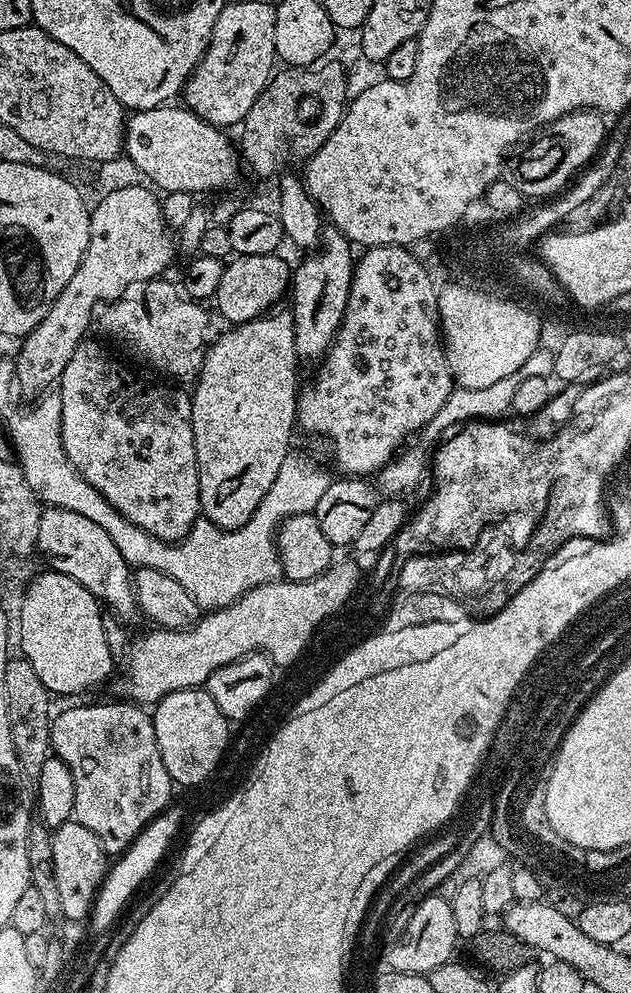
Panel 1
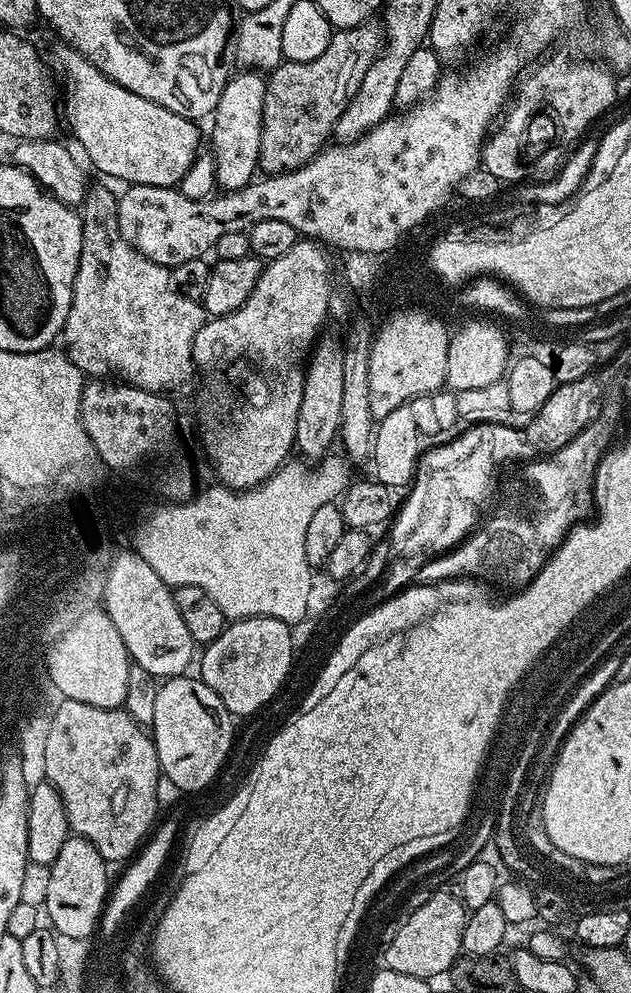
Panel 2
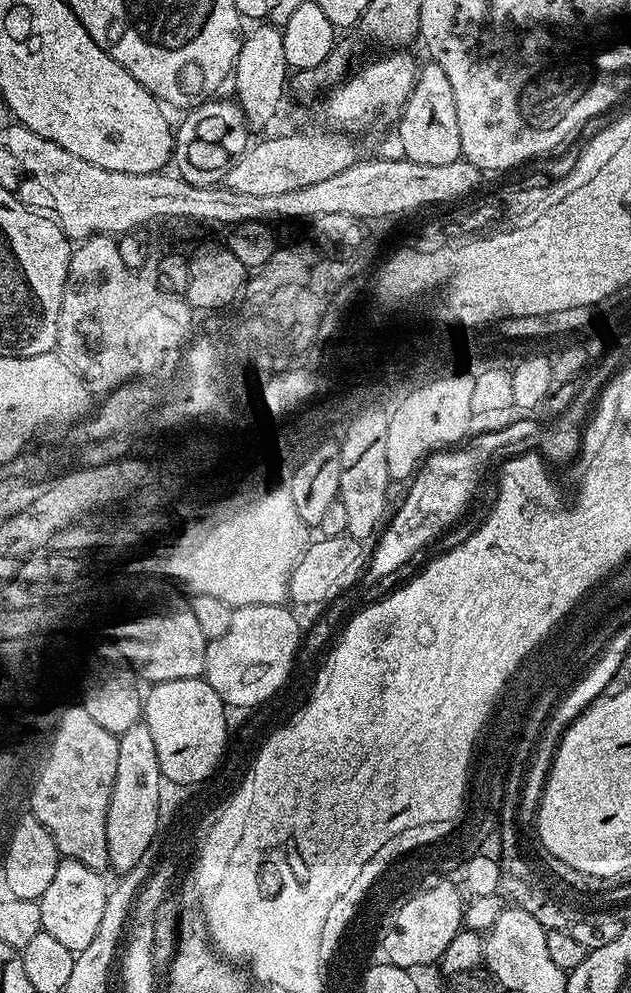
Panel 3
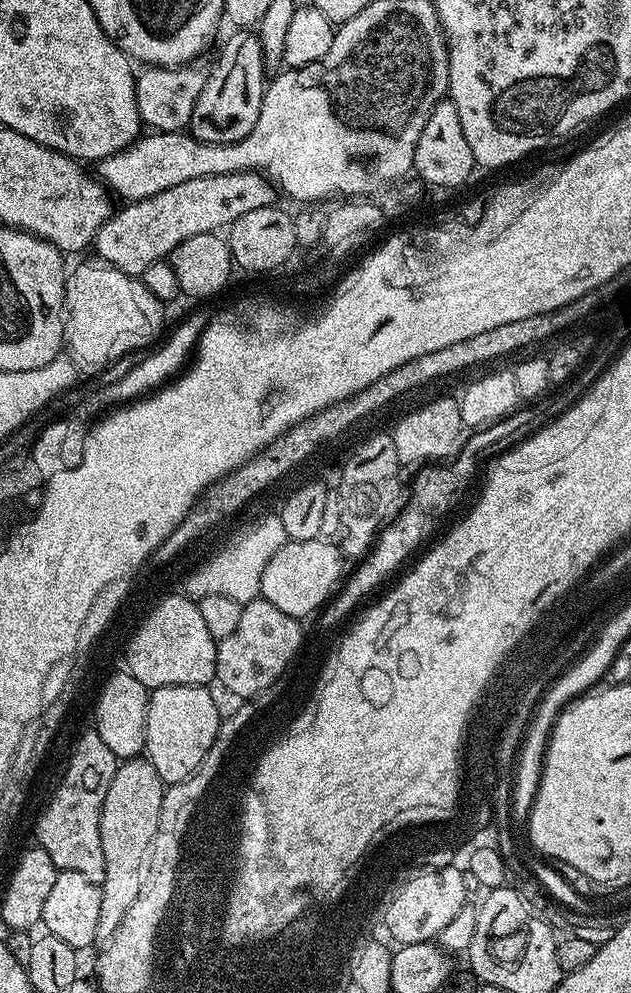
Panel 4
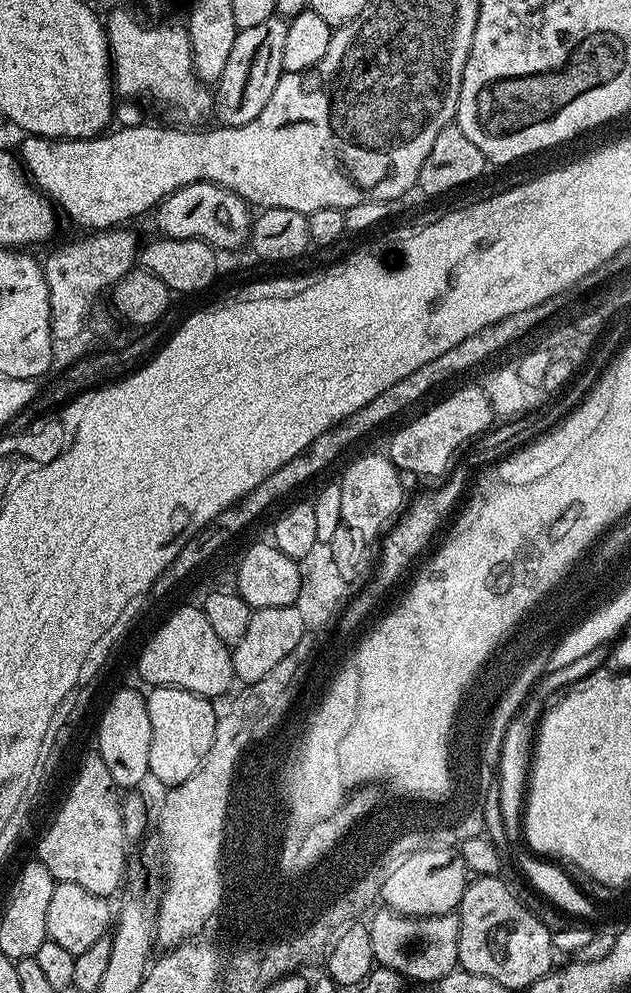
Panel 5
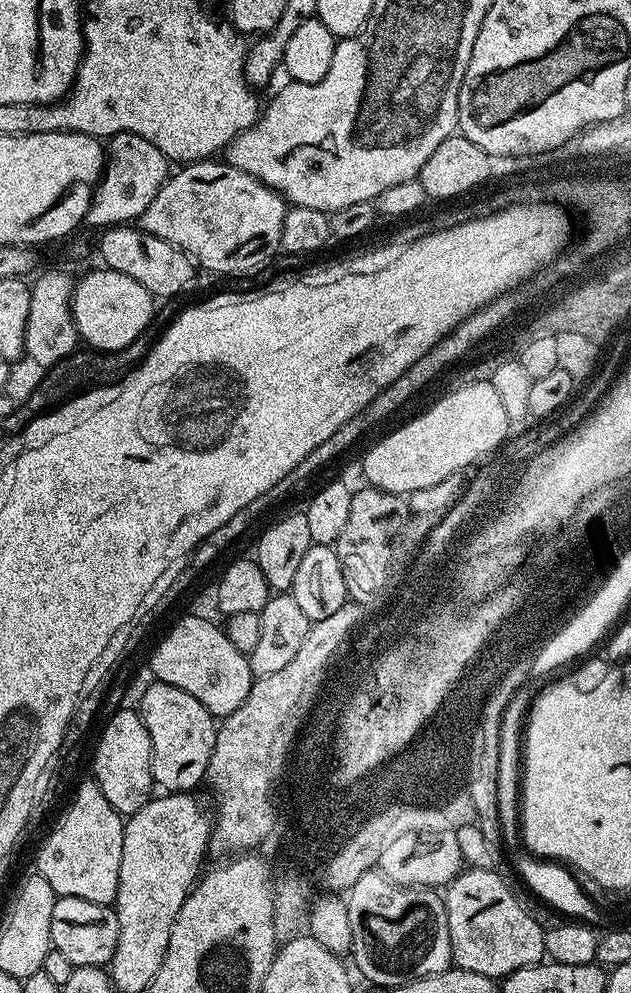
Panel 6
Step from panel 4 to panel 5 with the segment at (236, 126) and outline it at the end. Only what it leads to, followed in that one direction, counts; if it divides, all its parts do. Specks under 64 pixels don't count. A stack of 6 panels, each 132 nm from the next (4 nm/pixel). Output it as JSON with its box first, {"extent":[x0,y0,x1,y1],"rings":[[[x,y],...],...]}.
{"extent":[214,15,288,127],"rings":[[[278,15],[266,18],[266,22],[258,22],[258,26],[239,29],[226,68],[214,85],[214,116],[220,119],[217,121],[223,127],[246,126],[246,122],[254,122],[254,118],[262,114],[262,106],[270,102],[274,86],[278,86],[280,77],[285,73],[282,49],[286,43],[287,29],[288,20]]]}

